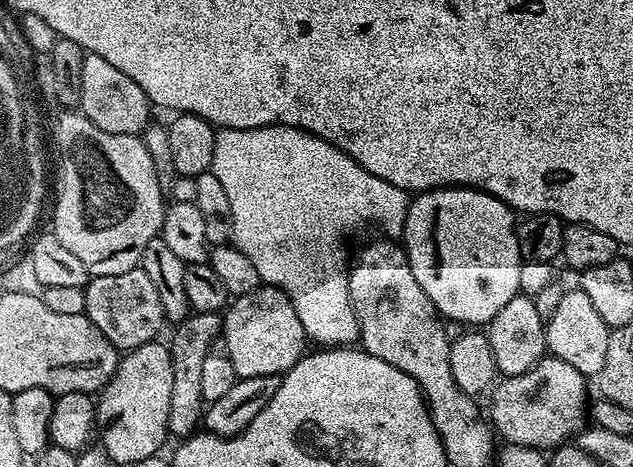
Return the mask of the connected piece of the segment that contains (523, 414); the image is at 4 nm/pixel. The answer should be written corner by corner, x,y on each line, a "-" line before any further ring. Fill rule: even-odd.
552,354
542,356
531,370
502,379
496,385
497,401
493,404
491,415
496,435
500,439
502,436
505,444
542,450
560,448
562,444
572,441
586,423
585,384
587,378
579,374
575,366

